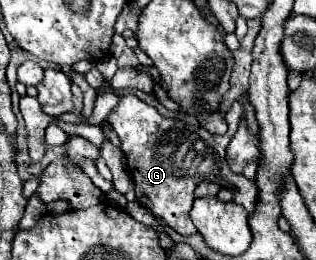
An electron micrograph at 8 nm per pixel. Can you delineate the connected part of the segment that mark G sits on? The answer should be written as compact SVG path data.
M133 94L121 96L119 106L113 108L107 118L121 138L121 150L135 184L137 200L155 216L161 216L181 236L191 236L197 232L189 218L189 210L193 206L193 190L205 180L217 182L221 188L233 188L233 202L245 206L249 214L255 212L259 198L255 180L231 172L225 160L225 148L235 132L233 126L225 136L213 136L201 128L195 118L165 118Z

